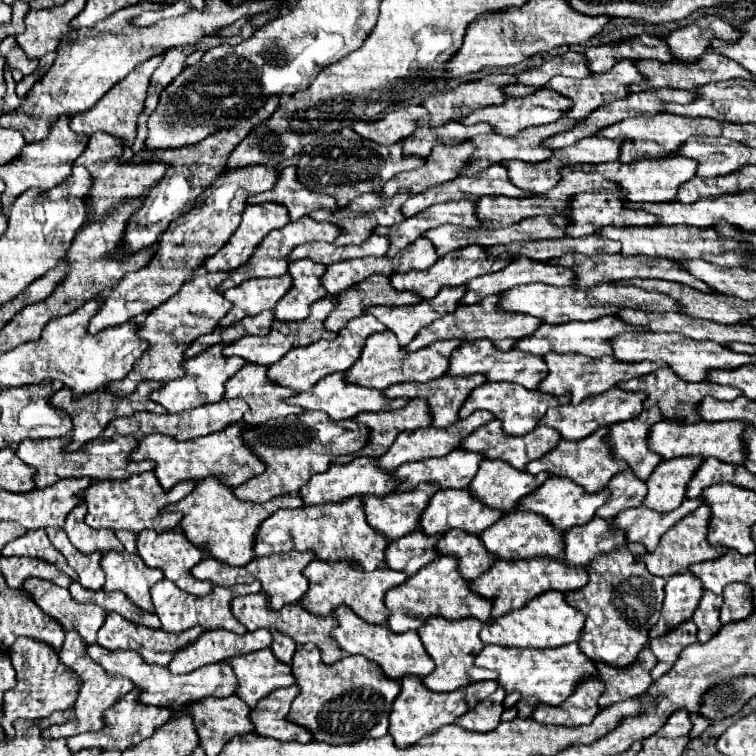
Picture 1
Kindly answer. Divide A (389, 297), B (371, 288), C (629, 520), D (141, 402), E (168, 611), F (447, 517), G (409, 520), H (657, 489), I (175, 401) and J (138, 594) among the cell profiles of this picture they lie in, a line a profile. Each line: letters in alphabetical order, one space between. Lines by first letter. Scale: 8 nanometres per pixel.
A B
C
D
E
F
G
H
I
J

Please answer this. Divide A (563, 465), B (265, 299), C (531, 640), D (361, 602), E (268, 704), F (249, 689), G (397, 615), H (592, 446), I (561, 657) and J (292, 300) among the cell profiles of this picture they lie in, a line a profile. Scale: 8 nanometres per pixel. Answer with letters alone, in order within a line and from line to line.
A H
B
C
D
E
F
G
I
J

